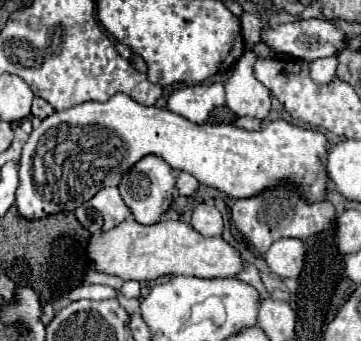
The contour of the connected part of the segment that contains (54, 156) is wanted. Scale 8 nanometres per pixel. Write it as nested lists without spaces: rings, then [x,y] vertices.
[[[124,93],[104,103],[88,101],[66,111],[56,111],[36,127],[22,149],[18,213],[40,219],[60,211],[74,211],[102,187],[118,185],[122,175],[146,155],[162,157],[174,171],[186,171],[234,199],[252,197],[286,181],[300,187],[310,201],[326,197],[328,177],[322,155],[328,141],[322,133],[272,121],[262,131],[244,131],[234,125],[192,123],[168,109],[146,107]]]

